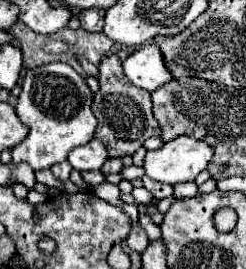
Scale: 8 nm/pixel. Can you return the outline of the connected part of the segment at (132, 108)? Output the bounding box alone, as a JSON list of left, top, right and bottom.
[93,55,159,159]

